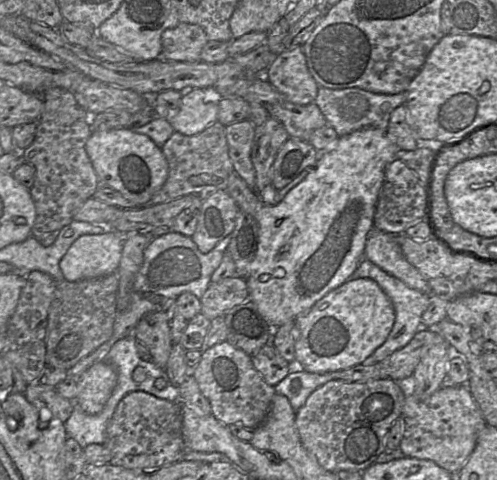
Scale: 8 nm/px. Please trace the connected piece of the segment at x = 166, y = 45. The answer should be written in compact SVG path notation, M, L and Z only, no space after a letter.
M179 22L176 27L162 33L161 58L167 61L198 62L207 42L206 33L199 25Z

